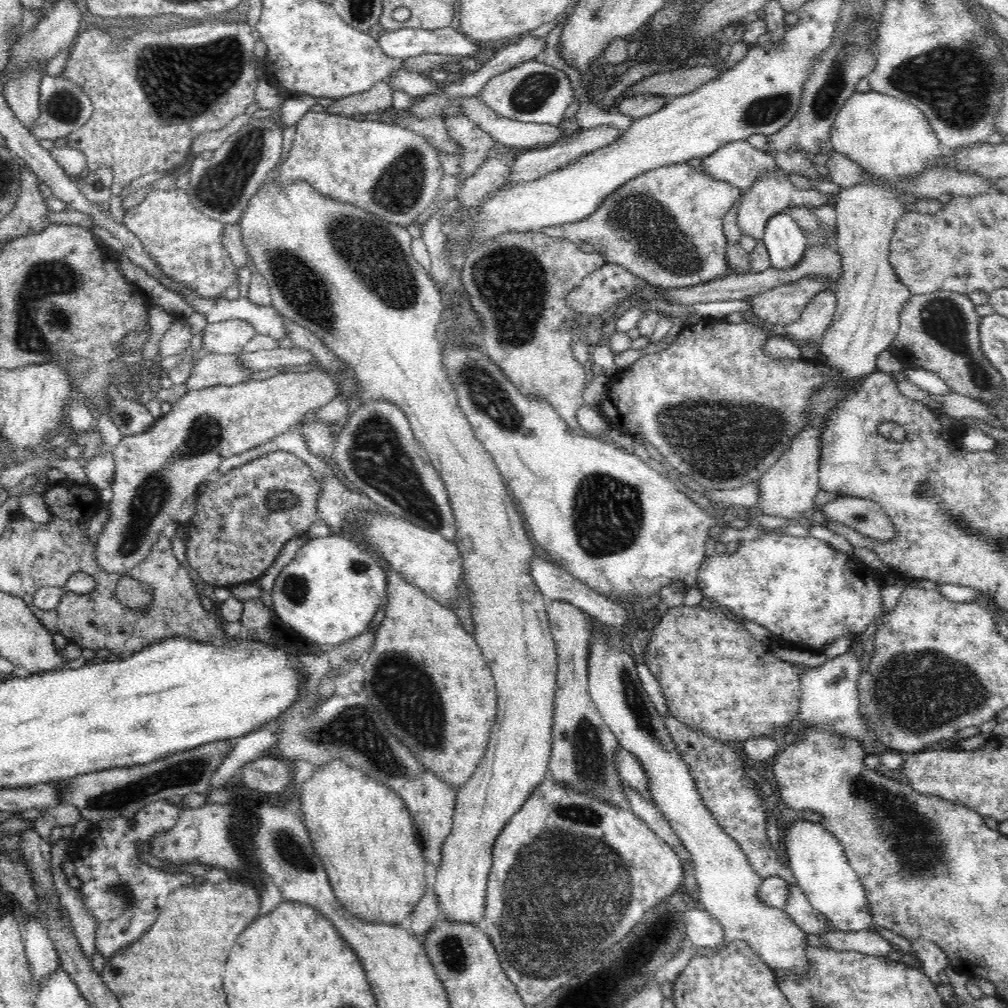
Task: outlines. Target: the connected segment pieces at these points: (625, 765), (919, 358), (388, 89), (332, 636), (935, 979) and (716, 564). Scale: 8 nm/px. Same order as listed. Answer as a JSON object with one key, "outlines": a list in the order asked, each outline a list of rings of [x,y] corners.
{"outlines":[[[[618,747],[615,750],[615,765],[616,765],[617,771],[620,773],[622,782],[624,782],[624,784],[626,784],[626,785],[630,785],[630,787],[636,789],[636,791],[640,791],[640,795],[646,797],[646,799],[652,801],[652,803],[654,803],[654,805],[655,805],[655,802],[653,802],[653,800],[651,800],[650,791],[648,790],[648,787],[647,787],[647,784],[648,784],[647,774],[645,773],[645,770],[643,769],[643,766],[640,764],[640,761],[631,752],[628,752],[627,750],[624,750],[624,748],[622,748],[622,747]]],[[[936,291],[928,295],[912,295],[900,313],[900,328],[890,351],[905,365],[924,368],[938,375],[949,389],[972,400],[981,400],[994,408],[1002,402],[1006,387],[1000,372],[984,357],[980,346],[980,316],[968,295]]],[[[388,79],[379,80],[370,90],[338,99],[326,106],[328,113],[345,117],[378,112],[392,107],[392,85]]],[[[331,534],[306,541],[277,576],[271,593],[274,612],[284,626],[324,649],[332,648],[368,630],[387,593],[387,573],[354,541]]],[[[918,938],[918,940],[908,942],[905,945],[918,957],[918,960],[923,965],[924,973],[931,979],[934,985],[940,985],[939,972],[950,966],[948,964],[948,955],[946,955],[944,950],[936,943],[923,938]]],[[[766,531],[764,537],[741,541],[733,554],[715,553],[704,557],[696,587],[703,594],[705,602],[719,605],[730,617],[761,624],[773,637],[814,651],[825,649],[839,638],[850,639],[851,642],[858,640],[871,626],[878,628],[884,624],[887,614],[882,607],[883,588],[876,570],[811,534],[809,537],[794,537],[780,531]]]]}

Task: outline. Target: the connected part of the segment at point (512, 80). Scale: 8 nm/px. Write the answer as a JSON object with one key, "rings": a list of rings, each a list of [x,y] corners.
{"rings":[[[532,59],[488,80],[479,98],[502,117],[560,125],[565,123],[564,112],[574,100],[574,90],[564,71]]]}

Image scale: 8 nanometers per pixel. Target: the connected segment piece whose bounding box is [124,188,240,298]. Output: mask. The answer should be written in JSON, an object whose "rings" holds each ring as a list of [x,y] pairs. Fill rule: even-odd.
{"rings":[[[183,188],[150,192],[140,204],[128,208],[124,225],[140,239],[148,257],[156,261],[168,279],[182,283],[200,297],[216,298],[240,281],[240,270],[234,266],[222,243],[224,223],[200,212]]]}

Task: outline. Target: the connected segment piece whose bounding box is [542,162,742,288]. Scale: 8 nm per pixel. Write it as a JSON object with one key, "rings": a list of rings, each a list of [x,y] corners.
{"rings":[[[688,162],[672,164],[670,166],[664,166],[646,171],[644,174],[637,176],[635,179],[629,180],[619,189],[612,192],[611,195],[608,195],[607,199],[604,199],[599,208],[588,216],[587,219],[579,220],[576,223],[566,223],[555,227],[546,227],[543,228],[542,232],[546,236],[568,239],[570,242],[578,245],[592,244],[593,250],[599,252],[604,257],[606,264],[623,266],[630,272],[634,273],[634,275],[642,279],[646,279],[648,283],[659,288],[682,288],[694,286],[725,276],[724,272],[728,270],[729,266],[727,263],[726,236],[724,235],[724,230],[722,229],[722,220],[724,220],[724,216],[726,216],[728,210],[732,208],[734,202],[739,199],[741,192],[742,191],[738,187],[732,186],[732,184],[726,181],[714,179],[712,175],[708,175],[706,171],[702,171],[702,167],[700,167],[700,165],[698,167],[690,166]]]}

